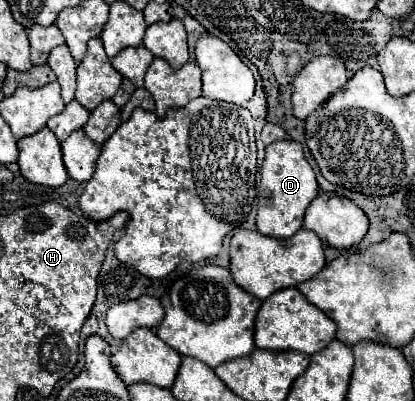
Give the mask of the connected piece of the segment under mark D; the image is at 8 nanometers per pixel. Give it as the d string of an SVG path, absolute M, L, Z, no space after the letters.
M283 140L265 148L265 160L261 166L259 194L257 194L257 230L273 238L289 238L303 226L303 214L309 202L317 196L319 186L315 172L303 156L303 146L295 140Z

